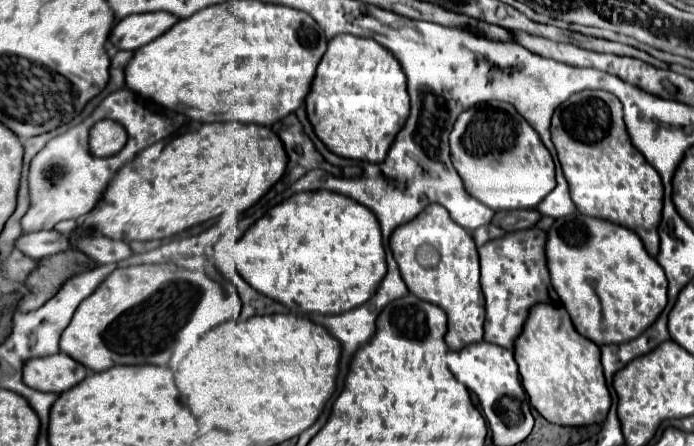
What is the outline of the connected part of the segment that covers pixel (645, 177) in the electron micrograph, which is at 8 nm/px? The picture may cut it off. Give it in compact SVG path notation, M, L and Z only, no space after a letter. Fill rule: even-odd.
M584 90L570 96L552 116L552 142L576 210L630 228L640 236L650 256L656 256L664 188L658 172L630 142L620 100L604 90Z

